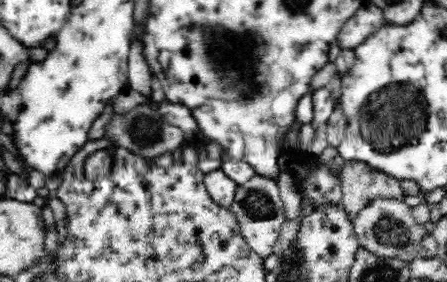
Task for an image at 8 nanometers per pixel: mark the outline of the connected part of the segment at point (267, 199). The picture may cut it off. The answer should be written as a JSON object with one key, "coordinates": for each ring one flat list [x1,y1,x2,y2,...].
{"coordinates":[[254,175,248,182,238,185,229,210,234,212,241,228,241,235,250,248,262,258,271,255,276,242,278,242,278,236,280,236,280,226,286,220,276,181,268,177]]}

